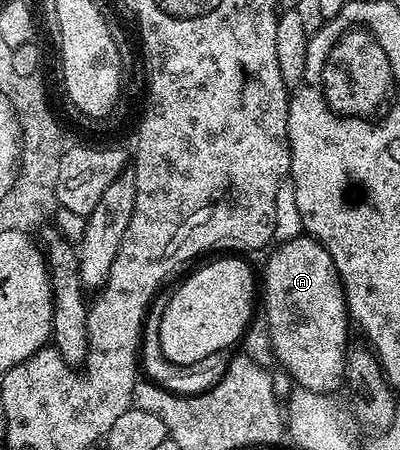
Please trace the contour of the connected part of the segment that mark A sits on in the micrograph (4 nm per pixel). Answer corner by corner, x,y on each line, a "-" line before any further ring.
302,233
296,239
285,239
279,246
264,267
264,283
262,279
264,315
268,318
268,331
272,334
272,347
276,350
276,359
296,381
302,380
304,387
336,393
345,382
345,360
350,350
348,302
344,299
344,286
340,283
338,269
334,269
330,253
326,253
323,245
307,233

